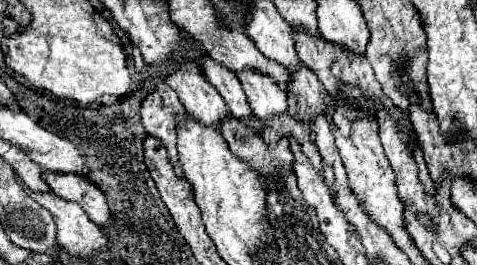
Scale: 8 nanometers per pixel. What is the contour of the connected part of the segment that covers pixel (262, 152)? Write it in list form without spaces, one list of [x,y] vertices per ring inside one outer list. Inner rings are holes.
[[[229,115],[225,123],[221,123],[221,133],[225,135],[231,151],[237,157],[245,159],[261,175],[269,175],[277,167],[291,167],[293,155],[289,151],[289,141],[285,137],[279,137],[275,145],[267,145],[263,137],[257,135],[257,131],[245,127],[245,123],[233,119],[233,115]]]

